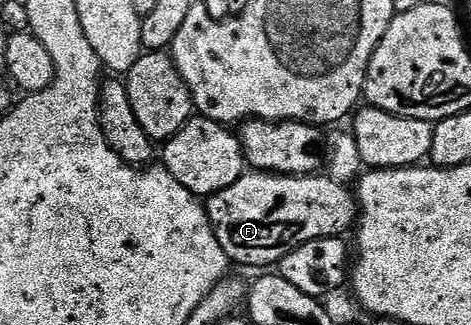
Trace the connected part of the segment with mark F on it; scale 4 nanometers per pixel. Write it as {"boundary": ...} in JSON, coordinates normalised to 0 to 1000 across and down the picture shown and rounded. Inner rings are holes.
{"boundary":[[[524,526],[493,575],[454,597],[435,622],[433,640],[446,665],[446,695],[454,705],[467,760],[505,815],[588,818],[628,760],[682,729],[726,729],[754,702],[760,677],[760,622],[754,597],[732,566],[709,560],[694,538],[643,538],[618,545],[597,532]]]}

